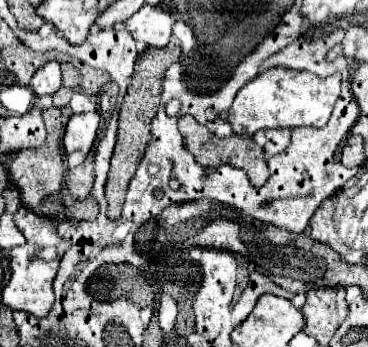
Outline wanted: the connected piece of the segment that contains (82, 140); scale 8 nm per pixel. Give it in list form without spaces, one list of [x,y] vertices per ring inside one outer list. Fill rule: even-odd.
[[[81,113],[81,115],[73,115],[65,127],[65,135],[63,135],[63,151],[65,155],[71,155],[75,151],[87,155],[93,147],[95,135],[97,135],[97,127],[99,127],[99,113]]]

